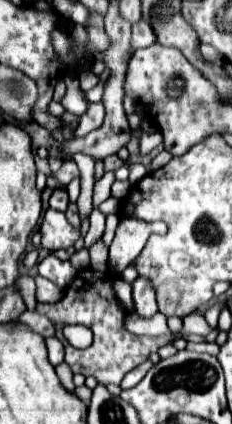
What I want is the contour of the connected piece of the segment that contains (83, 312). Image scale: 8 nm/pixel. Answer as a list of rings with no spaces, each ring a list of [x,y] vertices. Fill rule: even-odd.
[[[86,269],[82,273],[76,275],[76,279],[68,285],[62,301],[54,303],[54,305],[44,305],[38,303],[36,311],[40,315],[46,315],[54,327],[56,327],[56,337],[64,343],[66,347],[66,363],[70,365],[73,374],[81,373],[82,375],[92,375],[98,379],[98,383],[108,385],[108,383],[116,383],[120,385],[120,381],[124,379],[124,375],[128,371],[132,371],[134,367],[138,367],[140,363],[144,363],[148,359],[150,353],[158,351],[162,345],[170,343],[170,337],[138,337],[128,333],[122,327],[122,319],[124,319],[124,311],[120,309],[120,303],[116,301],[116,295],[112,291],[112,279],[106,277],[104,273]],[[66,323],[80,323],[86,325],[88,329],[92,329],[94,333],[94,343],[88,349],[74,349],[62,335],[62,327]]]

